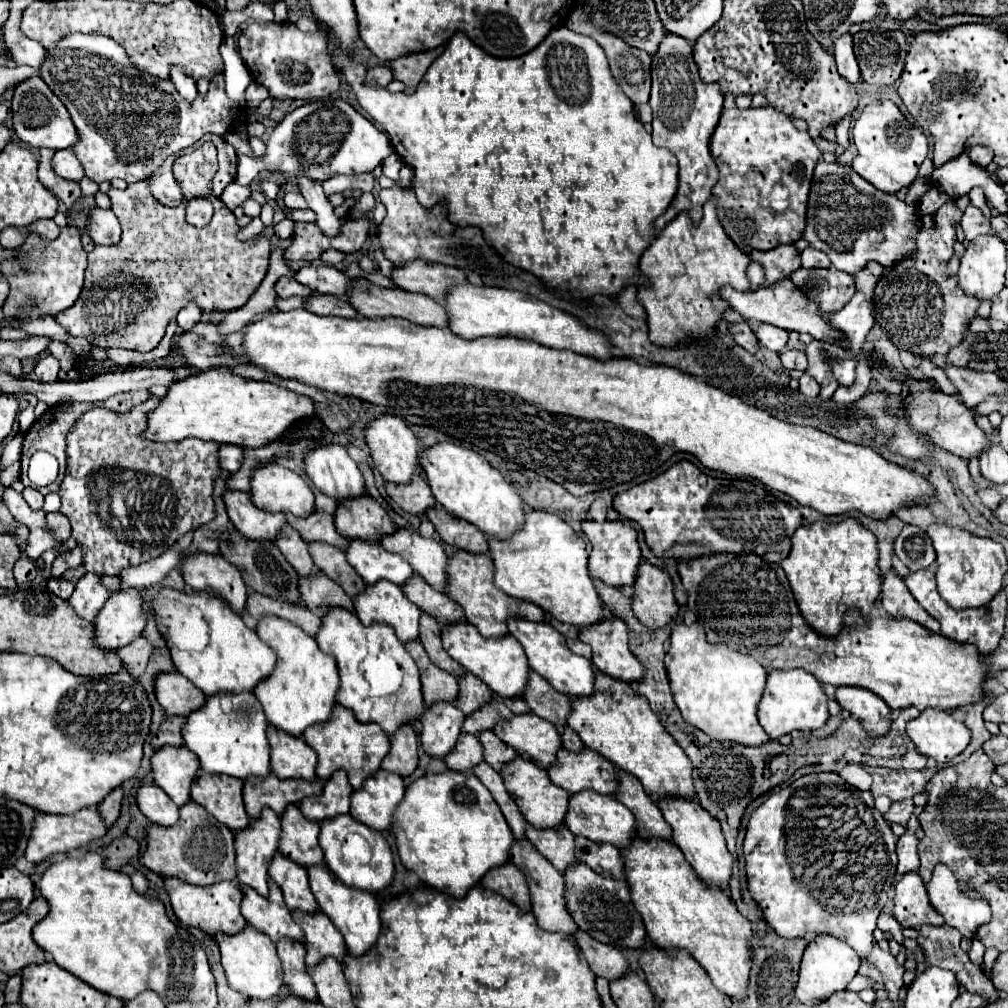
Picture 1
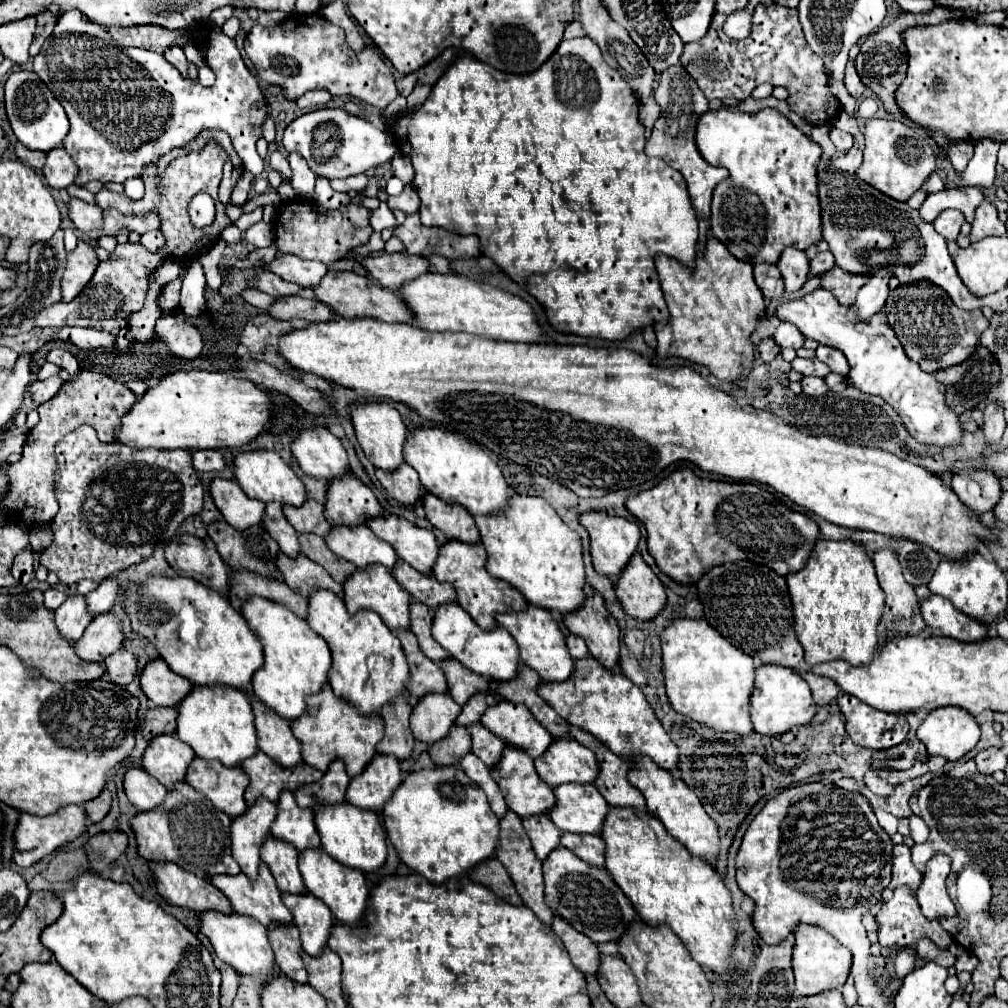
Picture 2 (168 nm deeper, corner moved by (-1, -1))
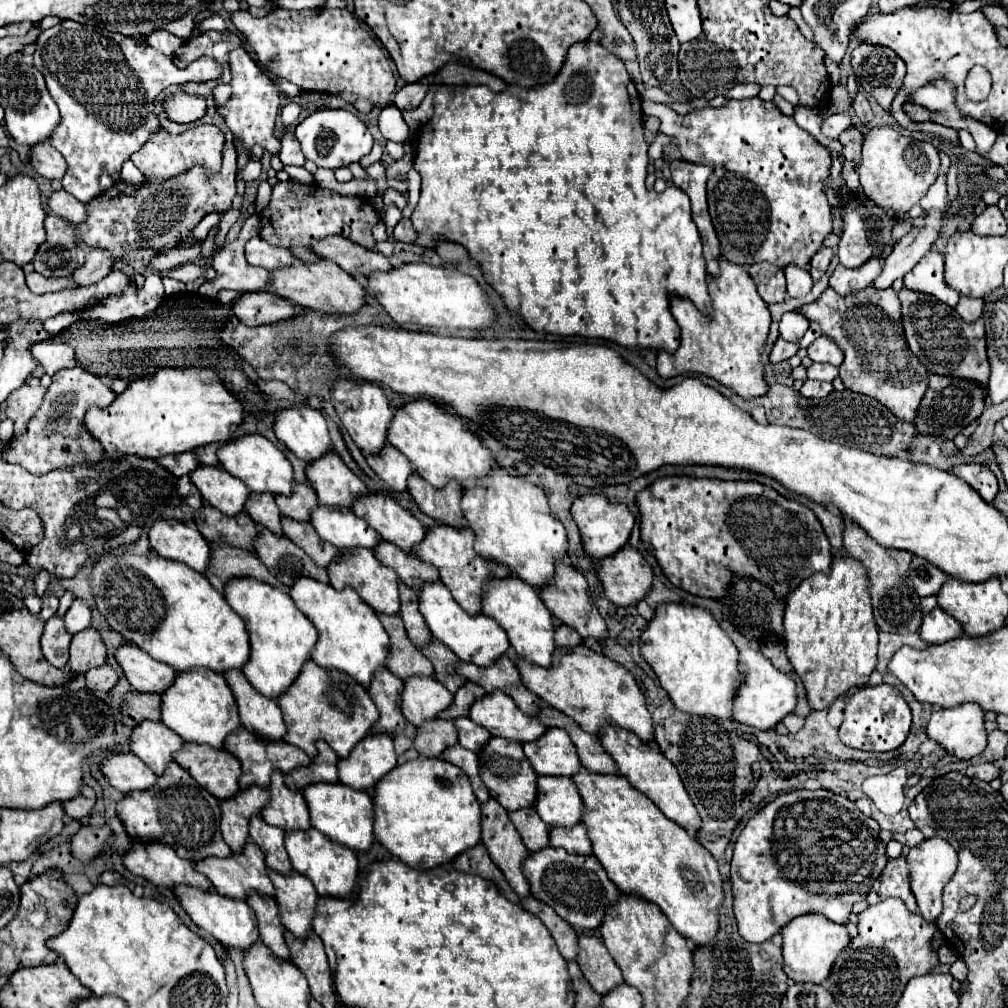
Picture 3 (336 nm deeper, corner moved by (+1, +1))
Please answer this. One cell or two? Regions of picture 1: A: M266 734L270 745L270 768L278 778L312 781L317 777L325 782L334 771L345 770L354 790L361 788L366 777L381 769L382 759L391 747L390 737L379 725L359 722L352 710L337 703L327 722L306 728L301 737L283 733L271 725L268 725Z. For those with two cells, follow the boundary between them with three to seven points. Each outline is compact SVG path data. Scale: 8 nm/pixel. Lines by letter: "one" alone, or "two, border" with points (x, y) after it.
A: two, border (301, 737), (316, 756), (316, 776)

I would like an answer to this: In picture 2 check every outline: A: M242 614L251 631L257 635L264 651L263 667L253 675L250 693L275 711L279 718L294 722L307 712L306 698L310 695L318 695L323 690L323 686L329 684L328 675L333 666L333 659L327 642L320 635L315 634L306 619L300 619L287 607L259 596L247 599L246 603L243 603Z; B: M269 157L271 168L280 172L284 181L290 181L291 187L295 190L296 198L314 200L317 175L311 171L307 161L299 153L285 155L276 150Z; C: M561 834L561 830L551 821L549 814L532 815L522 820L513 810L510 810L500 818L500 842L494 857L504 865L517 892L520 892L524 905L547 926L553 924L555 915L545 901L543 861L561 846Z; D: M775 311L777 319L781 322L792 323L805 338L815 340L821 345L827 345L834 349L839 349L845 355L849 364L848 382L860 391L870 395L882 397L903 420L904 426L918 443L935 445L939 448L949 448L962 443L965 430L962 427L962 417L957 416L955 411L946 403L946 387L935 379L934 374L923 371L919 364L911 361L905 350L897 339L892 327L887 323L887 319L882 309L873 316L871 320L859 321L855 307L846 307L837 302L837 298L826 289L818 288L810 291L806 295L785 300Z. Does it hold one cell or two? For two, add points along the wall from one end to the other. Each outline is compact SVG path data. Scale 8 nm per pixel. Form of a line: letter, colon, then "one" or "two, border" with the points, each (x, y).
A: one
B: two, border (286, 155), (285, 157), (292, 172), (290, 180)
C: two, border (522, 820), (521, 824), (531, 843), (532, 850), (542, 862)
D: one

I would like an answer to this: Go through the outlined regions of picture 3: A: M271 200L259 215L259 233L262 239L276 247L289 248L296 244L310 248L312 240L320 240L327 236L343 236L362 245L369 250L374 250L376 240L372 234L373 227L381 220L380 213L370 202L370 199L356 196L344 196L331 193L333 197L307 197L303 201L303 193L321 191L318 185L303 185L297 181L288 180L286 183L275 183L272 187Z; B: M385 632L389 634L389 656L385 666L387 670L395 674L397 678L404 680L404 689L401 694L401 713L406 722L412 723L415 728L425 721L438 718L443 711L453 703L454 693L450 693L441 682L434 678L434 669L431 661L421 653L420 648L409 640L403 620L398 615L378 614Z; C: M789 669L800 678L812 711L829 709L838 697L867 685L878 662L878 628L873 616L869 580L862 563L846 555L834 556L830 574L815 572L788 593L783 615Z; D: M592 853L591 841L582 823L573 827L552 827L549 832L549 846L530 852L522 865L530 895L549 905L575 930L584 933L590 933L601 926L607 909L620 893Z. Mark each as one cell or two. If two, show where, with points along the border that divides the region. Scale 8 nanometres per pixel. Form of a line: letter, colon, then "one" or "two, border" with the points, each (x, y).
A: one
B: two, border (433, 676), (412, 675), (404, 680)
C: one
D: two, border (549, 846), (564, 848), (571, 853), (591, 855)

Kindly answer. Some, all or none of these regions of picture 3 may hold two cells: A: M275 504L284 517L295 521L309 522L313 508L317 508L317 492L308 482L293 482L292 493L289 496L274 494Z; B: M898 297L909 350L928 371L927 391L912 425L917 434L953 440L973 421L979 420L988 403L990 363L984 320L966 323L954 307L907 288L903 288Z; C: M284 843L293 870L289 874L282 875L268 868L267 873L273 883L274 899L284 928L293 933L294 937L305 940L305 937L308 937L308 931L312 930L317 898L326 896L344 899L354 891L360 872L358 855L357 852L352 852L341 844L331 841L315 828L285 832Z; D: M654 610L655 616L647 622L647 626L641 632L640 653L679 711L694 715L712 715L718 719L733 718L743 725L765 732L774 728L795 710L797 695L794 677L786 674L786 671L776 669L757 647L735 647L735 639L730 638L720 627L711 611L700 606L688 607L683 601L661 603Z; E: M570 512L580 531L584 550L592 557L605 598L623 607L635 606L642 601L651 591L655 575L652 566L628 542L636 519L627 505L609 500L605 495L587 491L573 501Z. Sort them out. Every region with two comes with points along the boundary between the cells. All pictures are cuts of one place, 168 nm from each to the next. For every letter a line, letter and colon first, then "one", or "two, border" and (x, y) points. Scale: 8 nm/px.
A: one
B: two, border (928, 374), (964, 377), (975, 381), (986, 390)
C: two, border (293, 870), (295, 869), (301, 875), (306, 876), (319, 896)
D: two, border (739, 647), (737, 661), (741, 681), (733, 700), (732, 717)
E: two, border (628, 542), (611, 555), (592, 560)

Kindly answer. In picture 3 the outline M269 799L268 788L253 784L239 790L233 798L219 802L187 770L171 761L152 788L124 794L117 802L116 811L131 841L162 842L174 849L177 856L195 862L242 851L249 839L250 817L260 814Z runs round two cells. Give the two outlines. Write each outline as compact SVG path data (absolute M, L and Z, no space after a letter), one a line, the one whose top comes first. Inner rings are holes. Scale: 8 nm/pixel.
M174 761L167 764L162 775L157 776L152 788L124 794L117 802L116 811L131 841L162 842L174 849L177 856L192 862L231 855L231 848L220 830L220 802Z
M255 784L239 790L233 798L220 801L222 837L231 852L240 852L249 839L249 823L252 815L260 814L269 801L268 788Z

